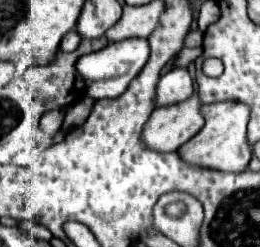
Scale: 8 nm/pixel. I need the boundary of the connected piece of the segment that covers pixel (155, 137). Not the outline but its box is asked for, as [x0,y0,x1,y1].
[140,94,204,152]

